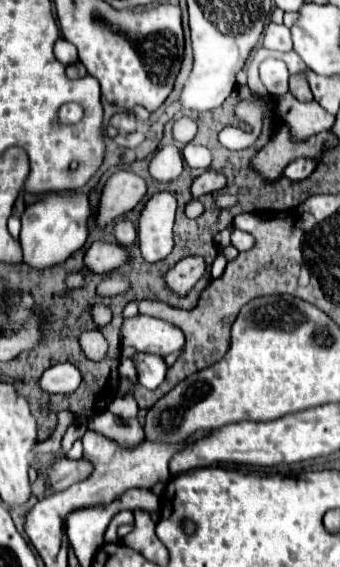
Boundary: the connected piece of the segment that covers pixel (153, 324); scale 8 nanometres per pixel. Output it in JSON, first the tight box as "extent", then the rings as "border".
{"extent":[122,315,184,357],"border":[[[136,315],[124,323],[122,343],[138,349],[140,353],[156,353],[166,357],[184,345],[184,333],[168,321]]]}

